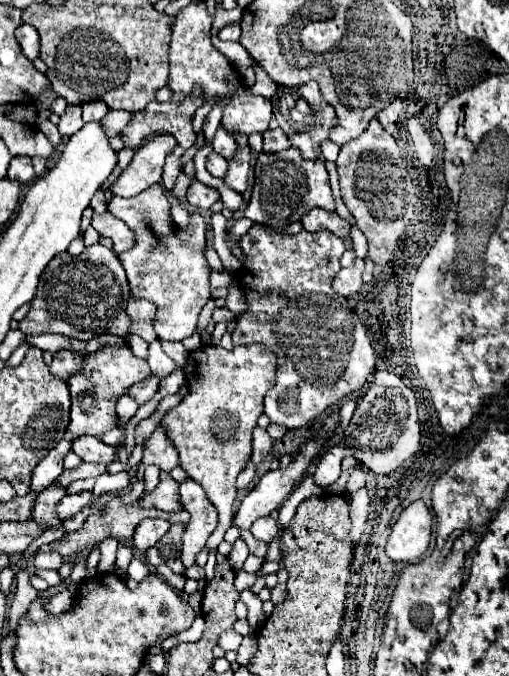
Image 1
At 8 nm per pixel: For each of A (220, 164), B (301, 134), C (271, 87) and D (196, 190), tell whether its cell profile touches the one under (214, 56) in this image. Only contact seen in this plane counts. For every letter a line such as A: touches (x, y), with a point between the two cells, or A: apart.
A: apart
B: touches (272, 107)
C: touches (258, 94)
D: apart

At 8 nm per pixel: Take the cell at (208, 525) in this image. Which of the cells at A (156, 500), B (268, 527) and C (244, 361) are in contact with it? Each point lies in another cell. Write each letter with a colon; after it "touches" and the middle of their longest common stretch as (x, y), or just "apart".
A: touches (180, 496)
B: apart
C: touches (211, 503)

